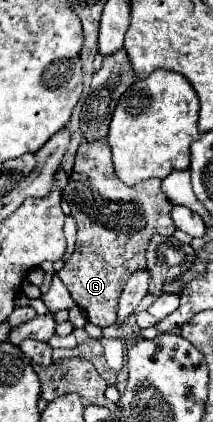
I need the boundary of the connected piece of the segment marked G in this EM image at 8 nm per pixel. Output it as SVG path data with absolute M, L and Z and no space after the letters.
M105 139L101 141L83 141L75 155L73 173L69 177L69 185L63 191L63 199L71 207L71 215L77 221L77 245L71 259L63 265L63 269L57 273L63 285L69 289L73 301L79 309L85 311L87 319L93 325L109 327L115 323L115 307L119 301L119 295L127 283L127 279L141 269L147 269L145 251L153 235L165 235L173 237L175 223L171 219L173 203L167 199L167 195L161 191L161 179L147 179L141 185L129 187L119 181L119 177L113 171L111 161L111 149Z

